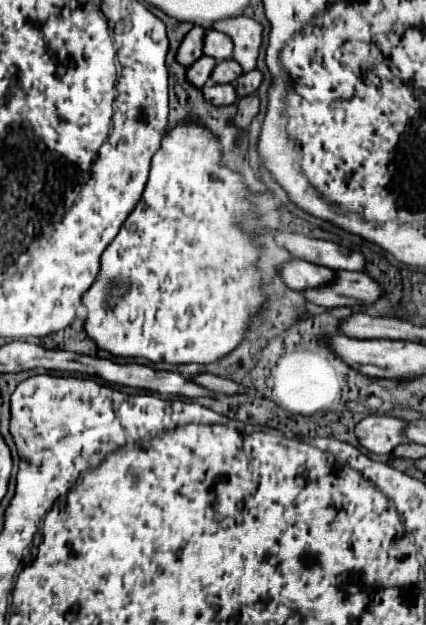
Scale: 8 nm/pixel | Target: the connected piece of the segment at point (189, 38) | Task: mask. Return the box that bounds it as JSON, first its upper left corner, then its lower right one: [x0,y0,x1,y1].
[176,27,204,67]

